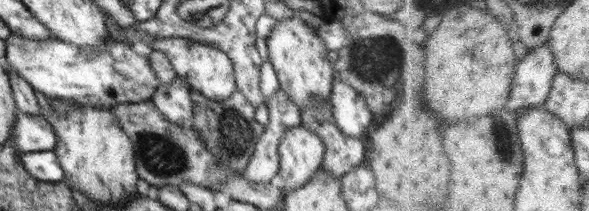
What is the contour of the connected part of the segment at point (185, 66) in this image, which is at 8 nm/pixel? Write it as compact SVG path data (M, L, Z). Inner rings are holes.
M168 37L154 39L149 47L166 54L176 75L184 79L193 91L210 100L226 100L237 90L232 62L224 52L216 49L216 46L212 47L184 37Z

